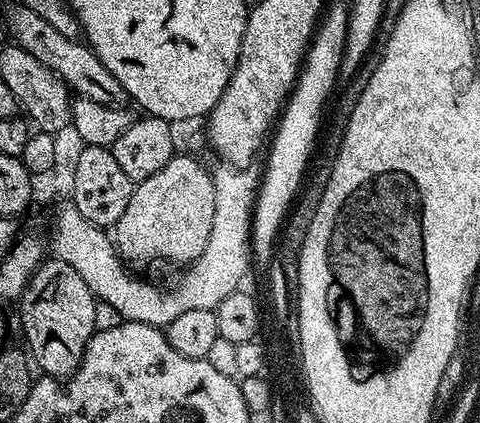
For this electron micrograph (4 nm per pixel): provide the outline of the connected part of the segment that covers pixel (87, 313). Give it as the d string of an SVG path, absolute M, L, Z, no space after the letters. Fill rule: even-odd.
M44 259L34 270L18 300L18 306L24 312L20 317L20 325L24 328L24 337L28 340L26 349L35 368L40 368L39 372L49 377L66 379L80 365L88 341L98 328L98 302L92 296L90 287L86 287L82 275L78 275L70 263L51 260Z

